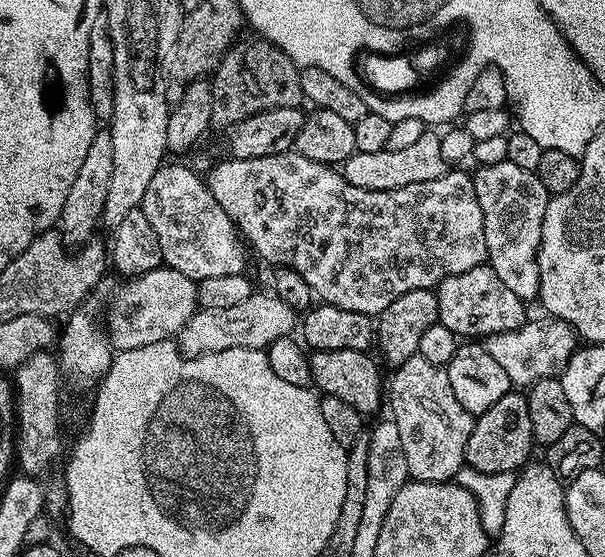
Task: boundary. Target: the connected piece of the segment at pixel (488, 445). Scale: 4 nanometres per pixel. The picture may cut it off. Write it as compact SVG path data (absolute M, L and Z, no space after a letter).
M512 391L501 395L489 411L475 417L475 426L469 435L466 464L483 473L511 472L532 460L531 445L536 444L533 422L529 419L529 403L522 392Z

